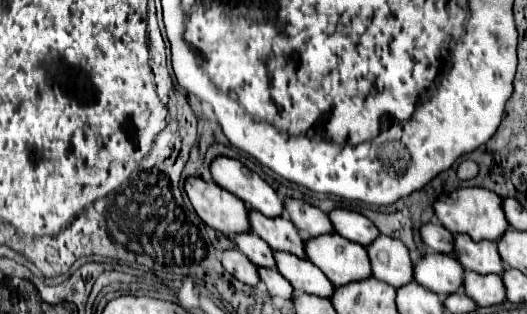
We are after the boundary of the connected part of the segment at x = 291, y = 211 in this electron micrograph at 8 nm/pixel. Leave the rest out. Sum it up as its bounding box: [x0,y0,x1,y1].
[284,198,334,236]

